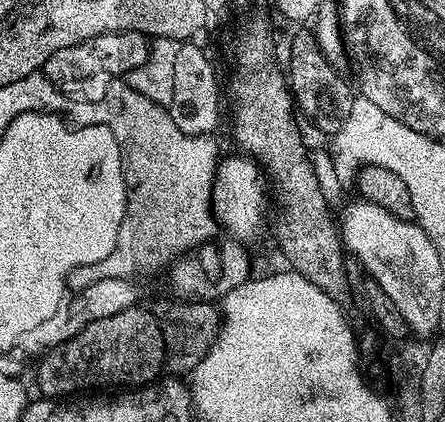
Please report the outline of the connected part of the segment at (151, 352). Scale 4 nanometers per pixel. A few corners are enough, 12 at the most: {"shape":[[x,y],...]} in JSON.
{"shape":[[138,305],[46,351],[38,392],[136,389],[165,366],[163,333]]}

